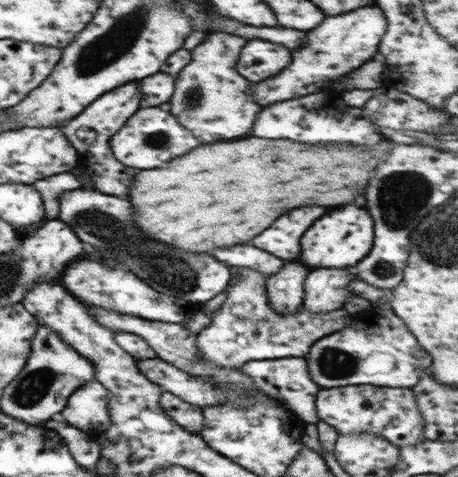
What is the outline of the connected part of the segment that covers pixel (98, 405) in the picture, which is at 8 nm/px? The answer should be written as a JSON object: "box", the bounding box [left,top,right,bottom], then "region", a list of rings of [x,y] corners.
{"box":[60,382,110,434],"region":[[[88,382],[68,397],[66,406],[60,412],[60,418],[86,434],[100,434],[110,428],[108,400],[102,400],[102,384]]]}

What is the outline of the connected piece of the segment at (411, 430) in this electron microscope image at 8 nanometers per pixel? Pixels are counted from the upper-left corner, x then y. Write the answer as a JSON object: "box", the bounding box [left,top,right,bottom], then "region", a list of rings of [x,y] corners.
{"box":[316,385,426,448],"region":[[[360,385],[320,389],[316,412],[321,422],[336,428],[339,434],[374,434],[385,438],[398,448],[414,446],[426,440],[425,421],[412,389]]]}

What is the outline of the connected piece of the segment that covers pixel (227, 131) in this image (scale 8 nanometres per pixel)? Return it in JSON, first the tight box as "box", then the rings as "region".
{"box":[166,32,260,144],"region":[[[226,32],[210,34],[204,39],[204,44],[190,50],[191,60],[177,75],[176,90],[170,98],[172,108],[170,104],[166,108],[184,128],[200,138],[200,144],[246,136],[252,128],[252,116],[256,120],[256,114],[260,112],[260,106],[248,94],[252,84],[236,72],[238,54],[244,44],[246,40],[240,35]]]}

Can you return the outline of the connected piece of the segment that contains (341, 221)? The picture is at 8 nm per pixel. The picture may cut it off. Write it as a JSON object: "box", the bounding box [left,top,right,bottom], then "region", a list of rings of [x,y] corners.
{"box":[300,206,374,268],"region":[[[342,206],[332,210],[332,216],[326,214],[308,228],[302,238],[300,262],[314,268],[348,268],[356,266],[372,248],[374,242],[374,222],[364,208]]]}

